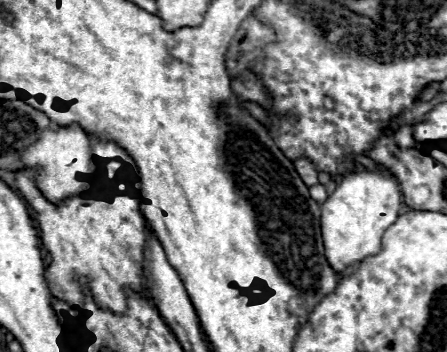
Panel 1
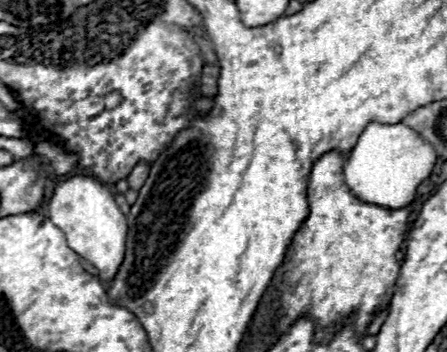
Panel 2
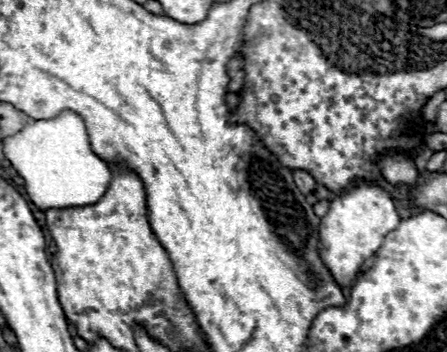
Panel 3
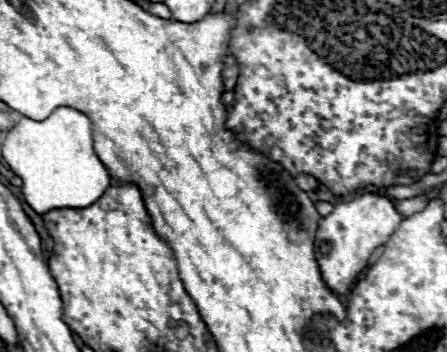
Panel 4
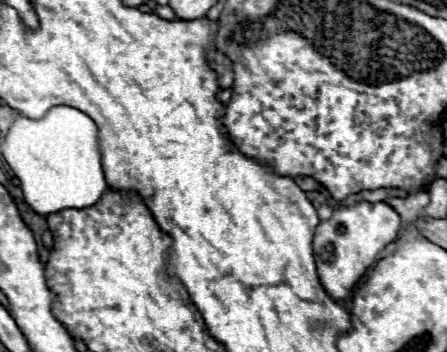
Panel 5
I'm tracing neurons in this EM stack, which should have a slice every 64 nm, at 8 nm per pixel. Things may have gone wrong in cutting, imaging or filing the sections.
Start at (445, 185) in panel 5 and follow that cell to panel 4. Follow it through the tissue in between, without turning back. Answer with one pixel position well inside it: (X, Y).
(403, 320)

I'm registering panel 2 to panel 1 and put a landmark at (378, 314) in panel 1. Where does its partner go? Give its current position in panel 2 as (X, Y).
(67, 313)

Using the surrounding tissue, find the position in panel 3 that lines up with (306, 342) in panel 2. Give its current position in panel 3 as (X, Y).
(135, 339)

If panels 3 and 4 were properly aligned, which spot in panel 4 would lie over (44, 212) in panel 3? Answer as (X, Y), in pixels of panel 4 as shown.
(41, 212)

